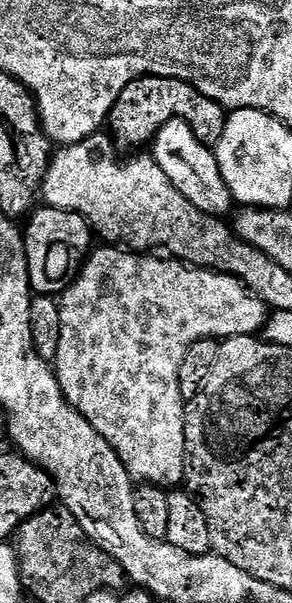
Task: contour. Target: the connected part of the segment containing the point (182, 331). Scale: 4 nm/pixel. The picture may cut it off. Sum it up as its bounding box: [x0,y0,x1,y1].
[54,244,266,488]

